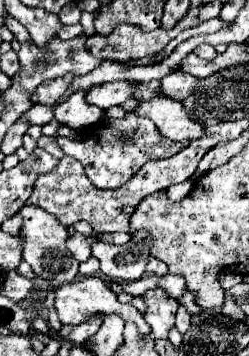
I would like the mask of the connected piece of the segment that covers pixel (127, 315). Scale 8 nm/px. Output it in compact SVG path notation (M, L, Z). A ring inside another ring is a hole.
M82 277L78 279L78 283L72 283L72 285L62 285L62 287L56 287L54 289L54 309L60 317L60 321L64 325L78 325L82 321L86 321L88 317L100 313L100 315L110 315L110 313L118 313L124 321L134 321L138 325L138 331L140 335L148 335L150 329L148 329L148 323L144 321L144 315L134 307L134 305L128 305L128 303L120 303L116 293L106 285L104 279L100 277Z

